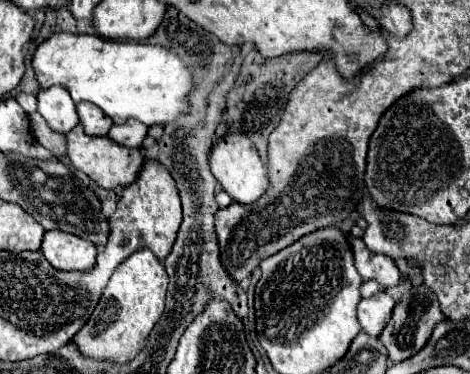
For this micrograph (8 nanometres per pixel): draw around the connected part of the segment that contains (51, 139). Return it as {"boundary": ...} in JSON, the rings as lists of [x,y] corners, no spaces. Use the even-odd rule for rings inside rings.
{"boundary":[[[39,113],[29,115],[29,121],[31,121],[31,133],[33,133],[33,137],[45,149],[49,149],[55,157],[65,157],[65,137],[61,133],[53,131]]]}

